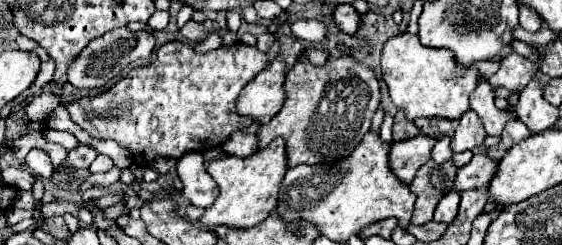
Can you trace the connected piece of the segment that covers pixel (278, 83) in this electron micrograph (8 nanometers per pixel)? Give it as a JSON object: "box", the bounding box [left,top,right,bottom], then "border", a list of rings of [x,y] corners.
{"box":[236,55,286,125],"border":[[[276,55],[276,59],[252,81],[248,81],[248,85],[242,89],[236,103],[238,113],[252,117],[262,125],[268,123],[286,101],[284,77],[286,77],[284,55]]]}

